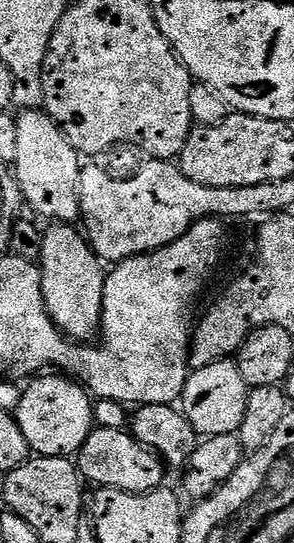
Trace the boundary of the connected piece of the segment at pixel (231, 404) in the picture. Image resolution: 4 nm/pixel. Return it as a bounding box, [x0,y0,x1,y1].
[181,358,248,437]

